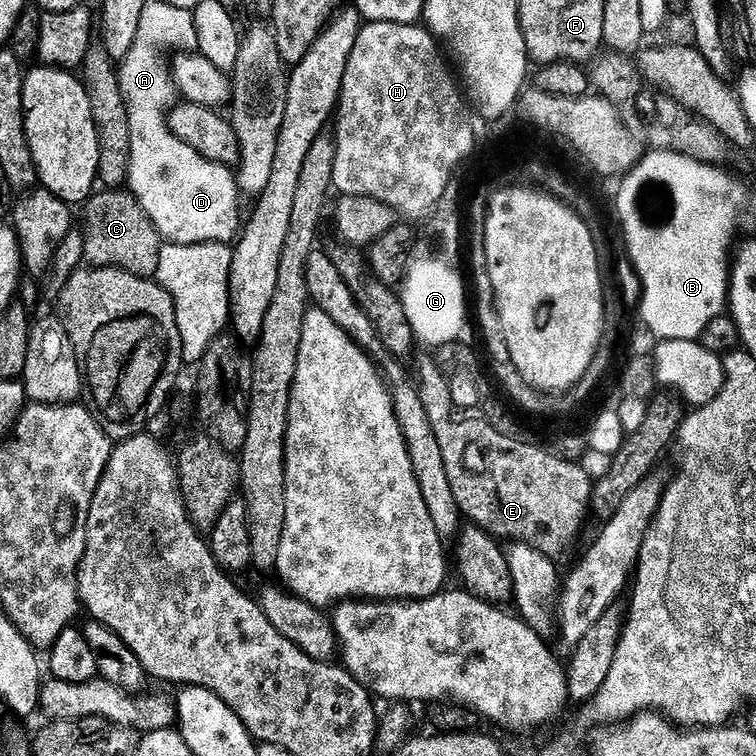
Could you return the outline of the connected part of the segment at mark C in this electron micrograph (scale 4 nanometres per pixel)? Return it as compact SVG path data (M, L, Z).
M100 190L87 201L88 225L84 228L85 265L94 268L120 268L124 272L148 274L158 255L156 227L148 221L136 197L128 190Z

